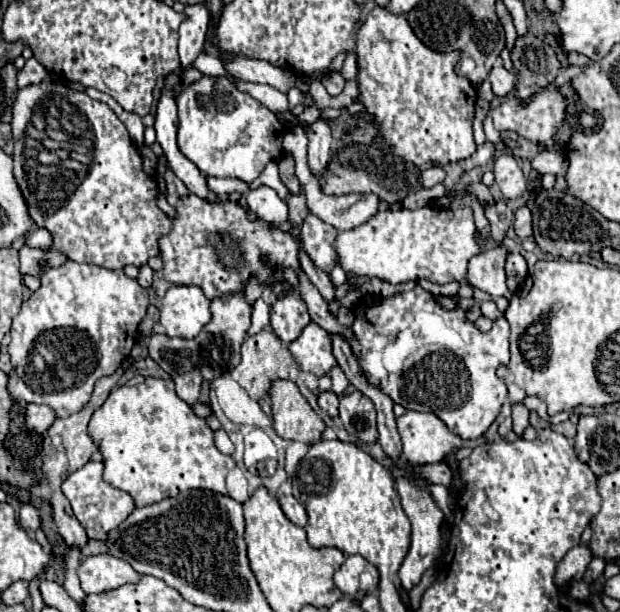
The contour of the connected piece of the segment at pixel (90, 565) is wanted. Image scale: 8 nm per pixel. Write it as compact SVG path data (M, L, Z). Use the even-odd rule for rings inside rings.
M110 553L86 557L78 569L78 577L84 593L104 593L118 589L126 583L140 581L140 573L134 571L134 567L128 561L116 559Z

